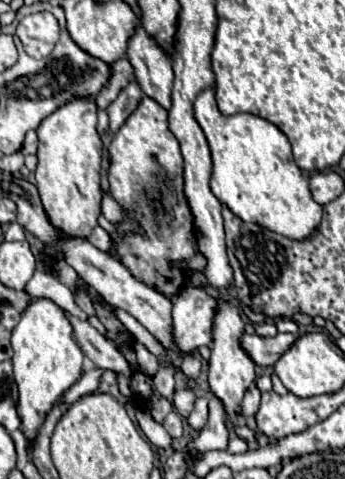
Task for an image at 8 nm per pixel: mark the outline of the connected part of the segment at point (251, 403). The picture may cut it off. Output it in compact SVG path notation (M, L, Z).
M249 386L247 388L247 394L243 396L243 402L241 402L241 416L255 416L255 412L259 410L259 400L261 400L261 392L257 390L257 386Z

